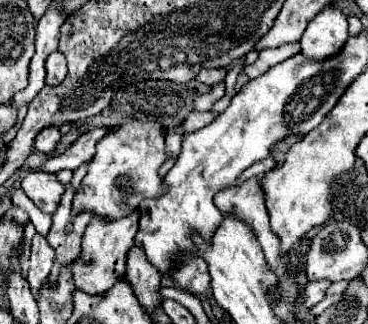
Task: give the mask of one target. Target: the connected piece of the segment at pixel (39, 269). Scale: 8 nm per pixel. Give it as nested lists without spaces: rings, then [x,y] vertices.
[[[34,235],[32,239],[32,255],[30,255],[30,273],[28,273],[28,283],[30,283],[30,291],[32,295],[38,299],[40,293],[40,285],[44,285],[50,267],[52,267],[52,259],[54,253],[50,251],[50,247],[46,245],[44,235]]]

